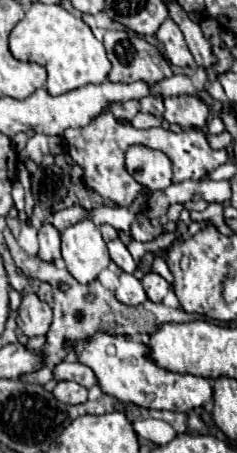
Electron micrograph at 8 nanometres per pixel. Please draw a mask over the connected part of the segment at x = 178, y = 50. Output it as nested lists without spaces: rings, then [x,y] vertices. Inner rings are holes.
[[[166,19],[162,27],[154,35],[166,49],[166,57],[170,59],[172,65],[176,67],[192,67],[194,59],[190,55],[190,49],[186,47],[186,41],[182,37],[182,31],[176,27],[172,19]]]

